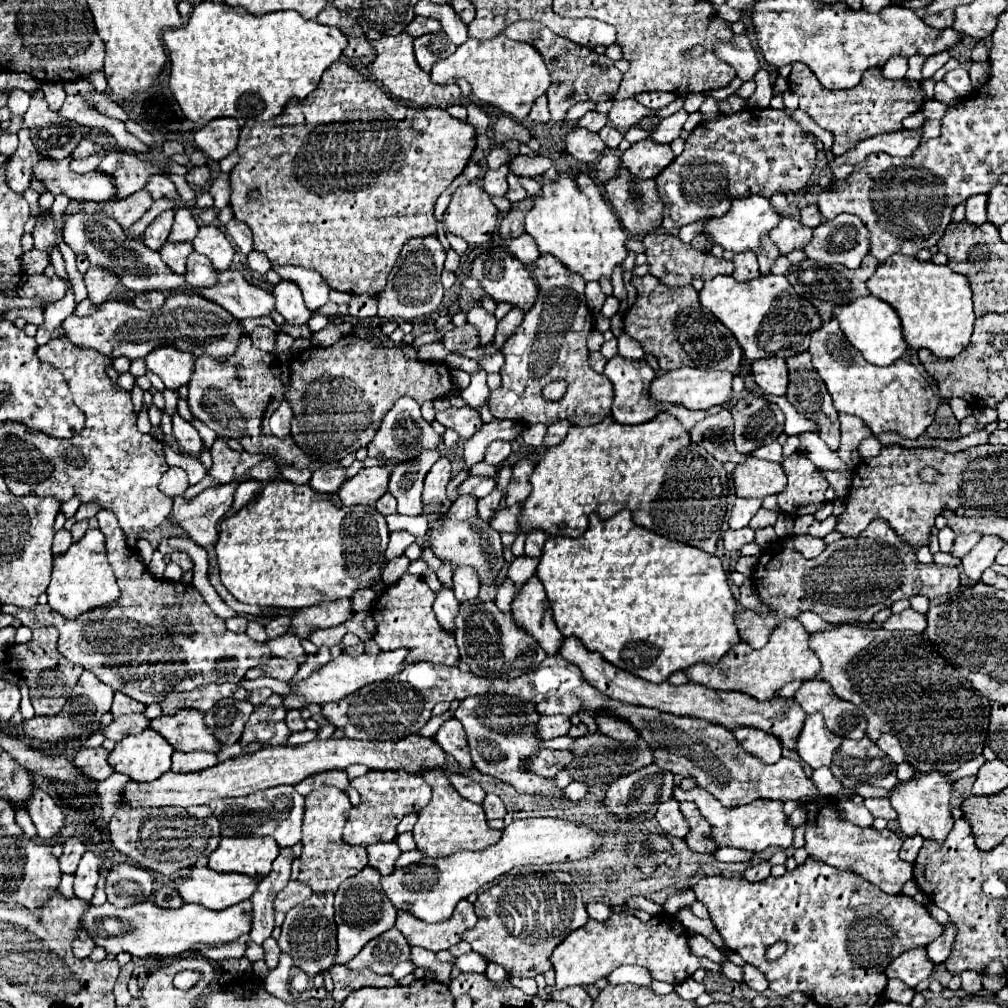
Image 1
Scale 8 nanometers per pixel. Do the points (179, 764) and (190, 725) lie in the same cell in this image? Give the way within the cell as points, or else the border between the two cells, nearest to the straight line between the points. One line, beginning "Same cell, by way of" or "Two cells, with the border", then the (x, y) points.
Two cells, with the border (174, 751), (205, 751), (214, 752), (217, 755)

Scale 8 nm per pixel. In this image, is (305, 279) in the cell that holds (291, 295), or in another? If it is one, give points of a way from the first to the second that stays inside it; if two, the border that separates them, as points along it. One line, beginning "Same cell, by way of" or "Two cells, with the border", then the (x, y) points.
Two cells, with the border (282, 280), (288, 280), (297, 284), (297, 286), (301, 289), (305, 306), (307, 306), (307, 308), (311, 310), (312, 313)

